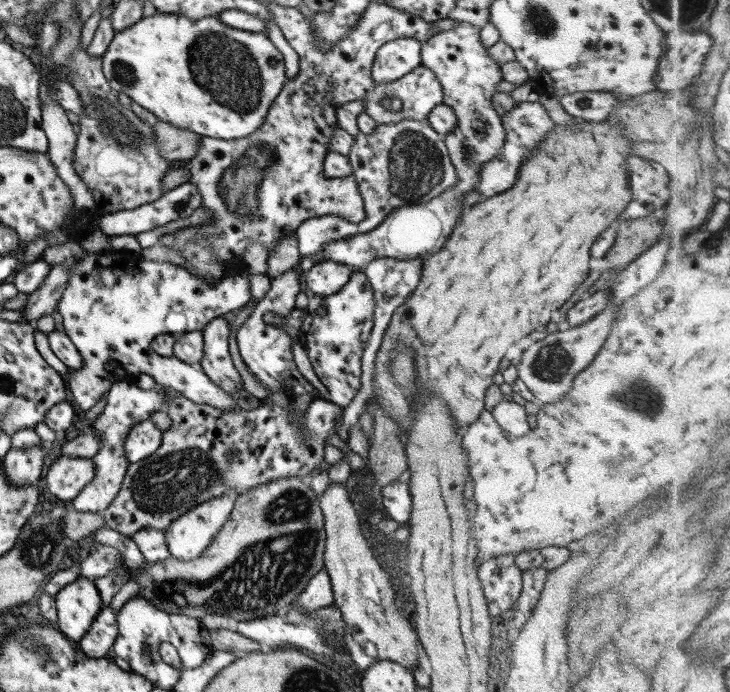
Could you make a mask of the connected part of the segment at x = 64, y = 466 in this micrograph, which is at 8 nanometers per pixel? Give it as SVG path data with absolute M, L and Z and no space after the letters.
M59 456L51 461L45 474L45 488L58 500L68 504L95 475L91 458Z

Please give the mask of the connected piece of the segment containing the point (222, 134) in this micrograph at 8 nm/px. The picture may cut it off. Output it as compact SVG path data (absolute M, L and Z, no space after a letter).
M175 13L143 16L139 21L114 32L105 53L101 70L107 84L115 92L127 94L133 102L152 112L157 120L187 129L202 137L235 140L255 132L275 97L285 83L281 52L263 33L251 33L229 27L217 15L189 19Z

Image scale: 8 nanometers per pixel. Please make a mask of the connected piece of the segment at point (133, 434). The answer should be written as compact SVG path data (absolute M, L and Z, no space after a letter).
M148 418L133 425L123 441L123 454L129 463L137 462L149 456L159 448L162 430Z

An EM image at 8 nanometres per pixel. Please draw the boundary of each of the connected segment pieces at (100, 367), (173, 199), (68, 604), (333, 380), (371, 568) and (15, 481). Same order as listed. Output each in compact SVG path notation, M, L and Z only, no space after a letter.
M68 239L62 246L46 247L40 256L40 259L49 266L64 264L66 270L72 270L67 287L59 298L56 311L63 319L61 326L63 326L64 333L83 359L82 368L69 369L64 378L75 404L81 410L87 411L100 396L107 394L115 382L134 381L139 374L147 374L153 378L154 383L177 391L192 403L207 404L221 412L235 410L238 407L235 403L235 396L225 393L223 389L211 382L198 366L187 365L172 357L155 354L151 350L151 339L161 334L169 334L176 338L187 332L201 331L211 319L231 315L252 304L253 297L249 292L252 288L252 277L242 269L241 272L235 272L232 276L222 278L217 284L211 286L205 280L201 280L173 264L139 260L137 270L133 266L133 268L125 268L125 270L121 268L121 272L119 272L119 266L115 266L115 258L109 264L101 264L103 258L105 258L105 254L95 256L95 254L85 252L77 242Z
M181 183L163 193L157 200L143 204L143 206L135 207L131 210L122 210L114 212L113 214L100 215L99 228L101 233L107 237L120 235L137 235L142 232L147 232L157 226L164 225L177 219L183 219L193 209L199 206L199 193L197 187L193 183Z
M78 577L55 593L54 606L55 627L69 641L76 643L87 632L103 602L93 582Z
M354 269L341 292L314 295L304 308L296 340L304 348L315 375L328 394L325 400L344 407L360 387L360 362L373 324L373 291L360 269Z
M329 481L327 487L321 491L318 503L323 516L323 530L326 538L324 542L323 566L327 570L329 576L329 584L331 584L332 597L334 605L341 612L341 620L345 622L343 625L343 641L346 645L351 660L356 668L361 671L366 669L371 663L380 660L389 660L401 664L407 671L413 672L415 665L419 663L417 654L417 630L411 627L409 616L406 611L402 611L395 604L395 590L391 588L391 582L385 574L385 570L379 566L379 562L370 549L369 542L361 530L361 522L357 518L355 506L347 495L345 483L333 483Z
M41 446L31 448L9 448L1 460L3 476L11 486L31 486L36 484L41 468L45 450Z

